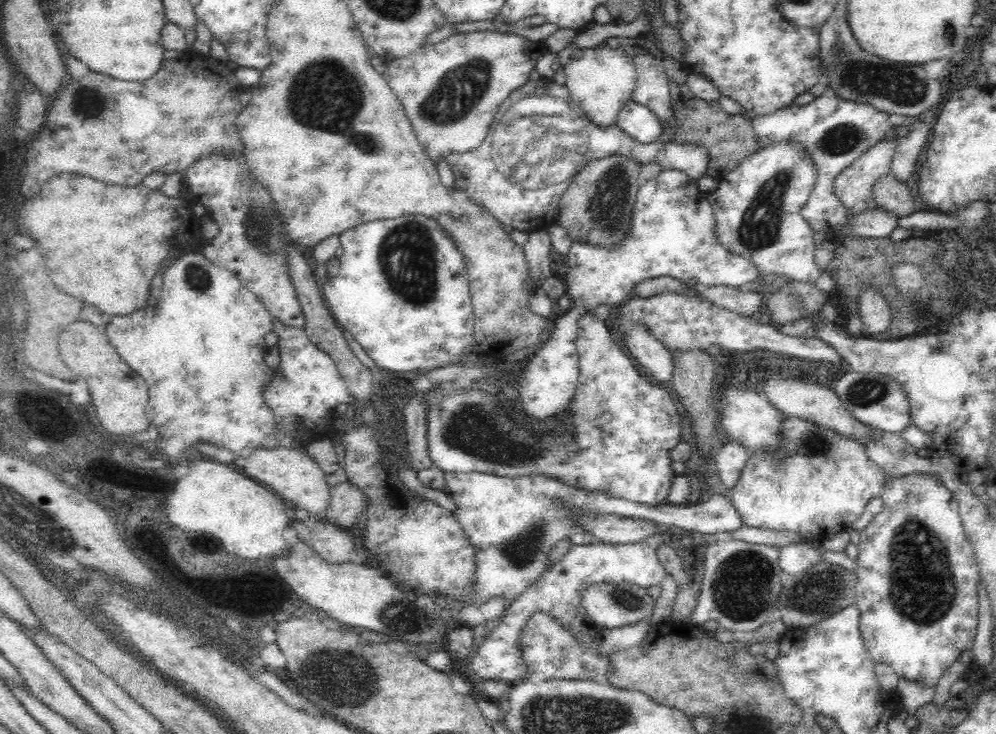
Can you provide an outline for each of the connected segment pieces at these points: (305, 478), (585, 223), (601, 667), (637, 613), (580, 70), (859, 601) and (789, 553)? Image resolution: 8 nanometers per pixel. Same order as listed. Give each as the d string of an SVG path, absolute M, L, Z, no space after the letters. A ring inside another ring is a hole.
M280 446L274 450L260 448L244 460L242 472L260 484L266 484L266 488L270 486L270 490L280 498L284 498L286 502L292 502L298 508L306 508L312 514L324 516L324 512L330 508L330 486L326 484L328 474L322 472L316 460L306 452L294 448L280 448Z
M622 154L584 164L578 176L570 180L570 188L562 196L556 224L562 226L574 242L584 242L598 248L620 246L632 228L632 214L642 184L640 172L642 166Z
M536 612L528 620L524 630L520 632L520 642L518 642L518 646L522 648L522 664L528 668L526 672L530 674L530 680L540 678L540 680L594 680L594 682L606 682L606 676L610 674L610 656L600 652L600 644L604 642L604 638L598 636L598 634L590 634L590 636L594 636L594 642L590 646L584 646L580 642L580 638L574 638L574 634L564 630L554 620L554 616Z
M592 584L588 588L582 590L580 594L582 606L588 614L588 618L592 620L592 624L600 630L612 630L612 628L624 628L624 626L632 626L636 622L642 620L650 620L654 614L654 598L646 592L646 588L638 586L638 584Z
M574 48L566 68L566 88L570 90L570 102L586 114L594 124L594 134L598 130L608 130L618 122L620 110L632 100L636 90L636 68L632 56L626 50L614 48Z
M908 474L908 476L902 476L902 478L894 478L894 480L888 480L884 484L884 492L880 496L884 500L884 508L882 512L878 512L874 516L874 520L870 520L870 524L856 536L856 544L858 544L858 558L856 558L856 576L858 576L858 582L856 582L856 608L860 610L860 636L862 636L862 642L864 642L864 648L868 650L868 654L872 656L872 660L876 664L884 662L888 664L894 674L898 674L898 678L906 678L906 680L912 680L912 682L918 682L926 688L936 688L936 684L940 682L940 678L944 676L944 672L960 658L960 654L964 650L972 650L974 648L974 642L976 642L976 634L978 634L978 590L976 586L980 584L980 568L978 568L978 562L976 562L976 554L974 554L974 548L972 548L972 542L968 540L966 532L964 532L964 526L962 526L962 518L960 518L960 512L958 512L958 502L954 500L952 492L948 488L944 488L944 484L936 478L936 476L928 476L928 474Z
M792 542L790 546L780 548L780 568L786 570L790 576L804 574L814 564L822 562L822 550L816 550L806 544Z

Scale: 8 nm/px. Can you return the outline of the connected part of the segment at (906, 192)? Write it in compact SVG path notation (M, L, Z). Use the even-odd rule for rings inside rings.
M892 172L874 184L874 202L884 212L892 212L902 218L916 214L916 210L920 210L914 202L912 186L898 182Z

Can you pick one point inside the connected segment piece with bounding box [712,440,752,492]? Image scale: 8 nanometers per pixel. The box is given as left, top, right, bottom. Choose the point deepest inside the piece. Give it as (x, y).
(732, 457)

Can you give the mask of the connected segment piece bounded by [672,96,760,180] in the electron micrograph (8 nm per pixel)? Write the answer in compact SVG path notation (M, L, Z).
M678 98L676 100L676 120L678 120L678 132L672 138L672 144L694 144L708 152L710 164L706 176L718 180L722 174L732 172L742 160L746 160L752 152L760 152L758 138L754 134L752 122L746 120L742 114L726 114L716 100L706 102L704 98Z

